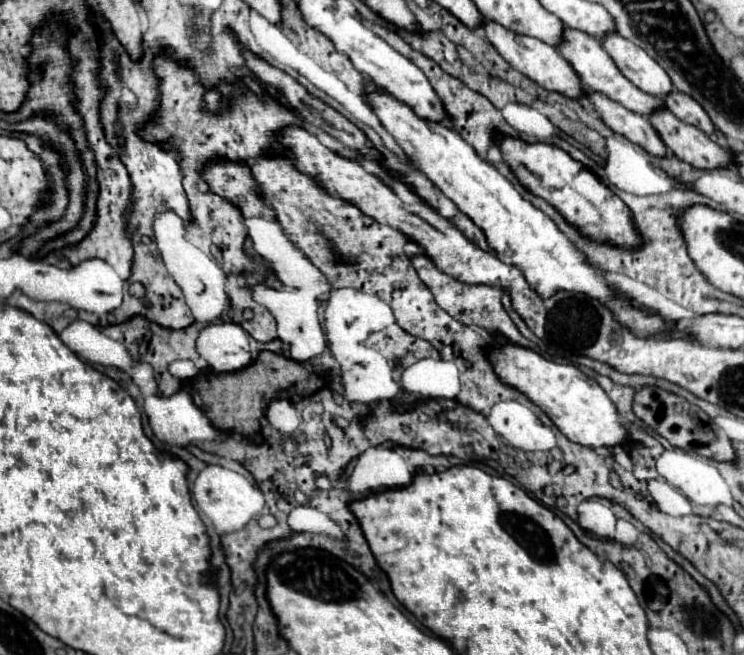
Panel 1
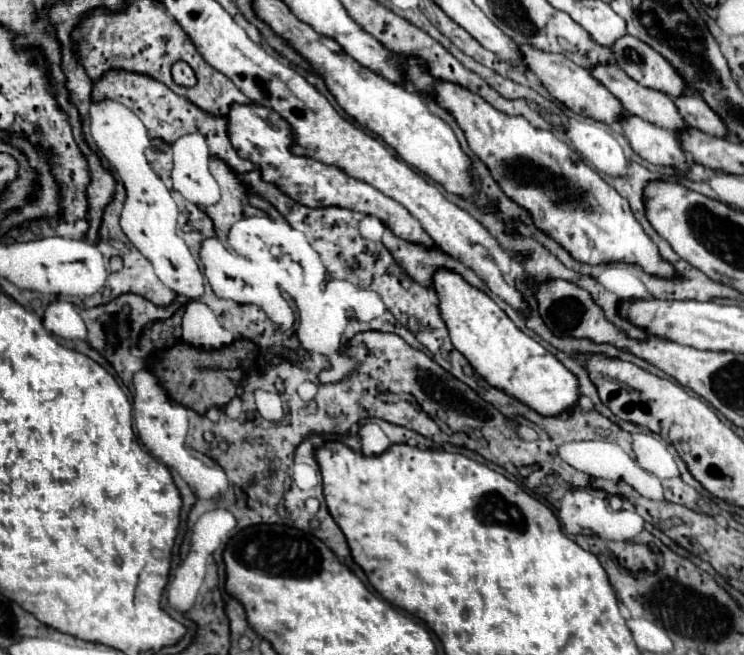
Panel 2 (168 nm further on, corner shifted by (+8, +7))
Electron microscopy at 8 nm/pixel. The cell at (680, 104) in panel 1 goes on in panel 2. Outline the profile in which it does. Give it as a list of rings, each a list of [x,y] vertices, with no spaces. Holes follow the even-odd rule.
[[[687,93],[675,99],[675,105],[679,109],[679,113],[683,115],[683,119],[687,121],[687,125],[691,125],[693,129],[699,129],[707,135],[713,137],[725,137],[727,135],[727,125],[723,125],[723,119],[703,101],[703,97],[695,95],[695,93]]]

